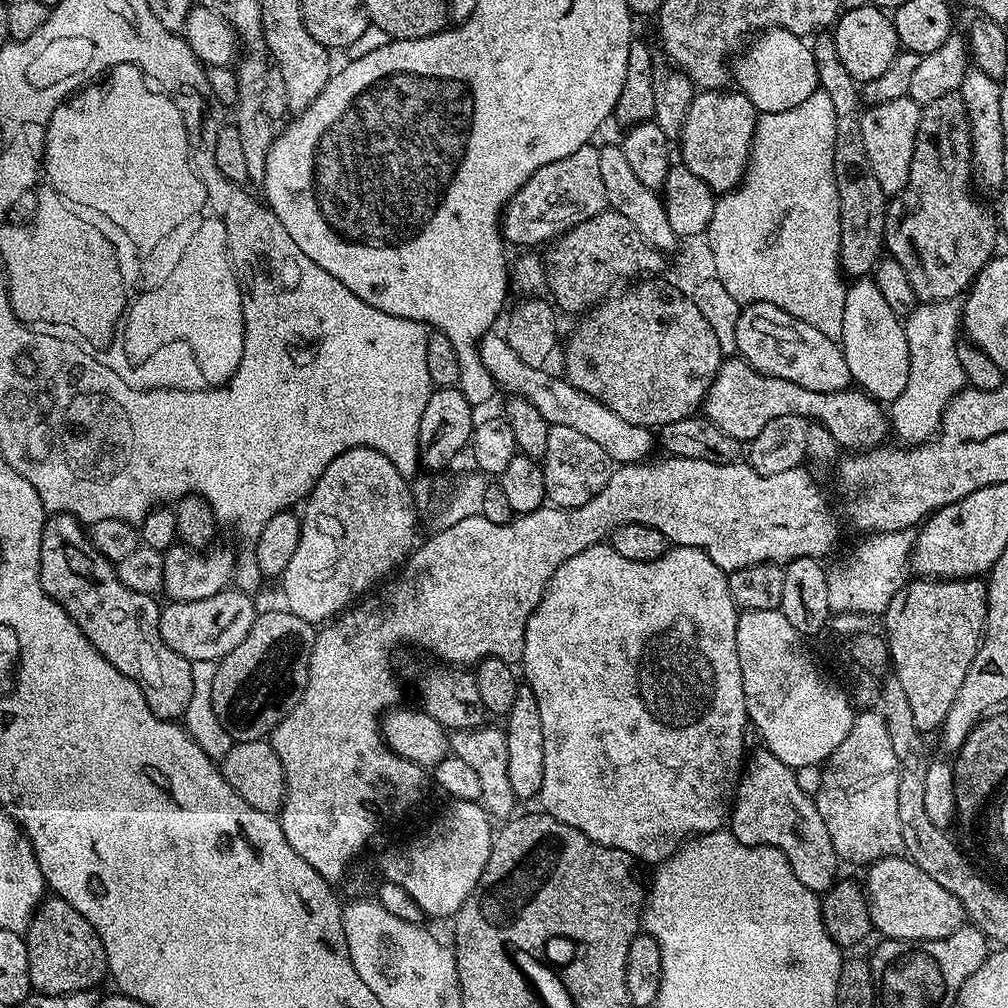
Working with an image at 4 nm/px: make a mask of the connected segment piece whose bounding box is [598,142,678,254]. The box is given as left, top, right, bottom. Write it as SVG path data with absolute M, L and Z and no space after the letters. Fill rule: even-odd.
M620 144L603 145L598 154L598 163L602 174L602 186L606 186L607 207L613 212L622 214L638 234L652 248L657 248L662 254L675 253L677 249L678 238L670 226L670 218L666 218L664 201L661 193L657 189L645 186L636 175L634 170L628 164L626 154L622 154Z

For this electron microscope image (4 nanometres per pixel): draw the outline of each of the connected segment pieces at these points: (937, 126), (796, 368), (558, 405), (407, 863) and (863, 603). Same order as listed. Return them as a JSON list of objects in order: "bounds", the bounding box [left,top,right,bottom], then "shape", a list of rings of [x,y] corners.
[{"bounds":[884,92,997,304],"shape":[[[951,92],[946,94],[946,98],[937,98],[935,102],[923,105],[920,109],[914,158],[910,158],[910,178],[906,178],[904,189],[891,197],[884,227],[884,247],[887,255],[893,256],[898,266],[906,270],[910,286],[921,304],[954,300],[967,293],[976,278],[972,272],[978,274],[982,271],[997,251],[997,213],[993,209],[991,212],[986,205],[979,204],[972,197],[972,192],[974,193],[972,131],[962,98]]]},{"bounds":[737,302,852,392],"shape":[[[770,302],[743,305],[737,320],[737,353],[743,360],[762,374],[774,378],[786,378],[786,382],[794,382],[794,386],[806,386],[806,390],[819,392],[842,392],[852,384],[850,366],[846,366],[844,349],[837,341],[826,338],[822,330],[814,330],[814,326],[802,322],[802,318],[794,318],[794,314],[786,314],[786,310],[778,310],[778,306],[770,306]]]},{"bounds":[478,330,654,465],"shape":[[[493,330],[482,337],[478,351],[482,366],[486,366],[486,370],[492,375],[492,381],[503,391],[505,388],[508,394],[521,396],[523,400],[530,402],[530,406],[534,406],[534,410],[538,410],[538,414],[546,418],[548,425],[571,426],[581,434],[586,434],[586,438],[598,442],[598,446],[602,446],[602,450],[606,450],[606,454],[617,465],[639,464],[653,455],[651,454],[652,444],[654,448],[653,429],[626,422],[626,418],[618,418],[614,410],[602,406],[602,402],[575,388],[569,380],[564,379],[563,375],[551,376],[547,367],[526,366],[526,362],[522,362],[522,358],[518,358],[514,350],[510,350],[510,346],[499,331]]]},{"bounds":[396,800,494,917],"shape":[[[457,800],[449,805],[444,816],[429,826],[425,836],[404,844],[408,856],[396,860],[396,876],[404,876],[404,884],[408,884],[406,894],[416,900],[425,917],[455,917],[482,878],[491,852],[494,826],[484,805],[474,800]]]},{"bounds":[827,532,914,617],"shape":[[[874,532],[864,540],[841,564],[827,569],[830,613],[849,612],[852,616],[879,617],[890,606],[890,598],[898,594],[900,587],[909,579],[914,536],[906,532]]]}]

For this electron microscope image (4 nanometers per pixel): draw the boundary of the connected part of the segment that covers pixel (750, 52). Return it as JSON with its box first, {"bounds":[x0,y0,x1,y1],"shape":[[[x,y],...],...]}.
{"bounds":[734,28,820,113],"shape":[[[769,28],[759,33],[743,49],[742,54],[735,57],[735,60],[737,59],[736,64],[734,60],[735,87],[744,92],[746,98],[750,98],[757,113],[794,110],[794,106],[806,102],[810,94],[818,91],[820,79],[814,54],[810,50],[792,52],[792,43],[794,37],[790,30]]]}

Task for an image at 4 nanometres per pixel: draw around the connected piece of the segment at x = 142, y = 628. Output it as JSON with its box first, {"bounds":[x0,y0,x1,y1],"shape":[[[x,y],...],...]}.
{"bounds":[40,512,194,721],"shape":[[[57,512],[49,515],[44,521],[42,530],[42,546],[40,547],[40,585],[42,590],[90,638],[94,650],[110,662],[122,674],[126,674],[142,690],[150,710],[163,720],[179,721],[190,703],[194,693],[191,677],[192,661],[182,658],[182,654],[174,654],[166,642],[162,642],[162,634],[158,630],[161,605],[156,604],[155,595],[138,594],[138,590],[130,590],[130,586],[123,584],[116,573],[116,564],[107,560],[94,546],[94,542],[87,534],[85,525],[75,520],[70,514]]]}

